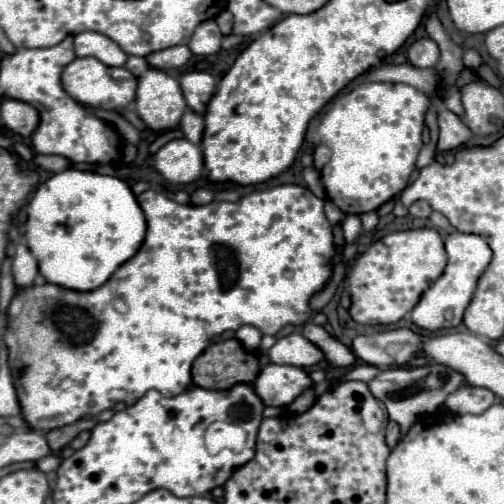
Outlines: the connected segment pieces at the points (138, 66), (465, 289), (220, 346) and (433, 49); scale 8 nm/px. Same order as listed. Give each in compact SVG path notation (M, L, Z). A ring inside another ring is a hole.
M128 57L126 61L126 69L134 71L134 75L138 75L138 95L136 95L136 113L138 117L152 129L152 131L168 131L168 129L176 129L182 121L182 115L186 111L186 101L180 89L180 83L176 77L158 71L158 69L150 69L144 57Z
M460 231L450 233L446 237L446 253L448 253L448 265L444 273L428 287L418 305L412 309L412 323L426 331L450 329L462 323L464 311L474 297L476 283L492 261L492 249L488 241L476 233L460 233Z
M238 339L210 345L192 367L192 383L204 389L230 389L236 383L254 383L260 373L258 355L246 351Z
M430 37L426 39L418 39L412 43L410 51L408 51L408 61L414 65L414 67L436 67L438 63L438 45L436 41L430 41Z

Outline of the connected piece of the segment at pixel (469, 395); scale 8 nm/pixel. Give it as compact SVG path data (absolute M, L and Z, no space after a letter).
M464 385L458 391L454 391L454 395L448 395L444 405L452 413L474 413L476 415L476 413L484 413L494 403L496 403L496 395L490 389Z

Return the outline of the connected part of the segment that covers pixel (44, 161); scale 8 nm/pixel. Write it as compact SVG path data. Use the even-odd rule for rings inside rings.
M36 155L36 165L40 167L40 169L46 169L46 171L54 171L54 173L58 173L58 171L64 171L64 169L68 169L72 163L66 159L66 157L62 157L62 155Z

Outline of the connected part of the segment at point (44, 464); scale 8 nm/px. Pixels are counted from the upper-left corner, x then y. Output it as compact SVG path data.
M50 453L50 455L46 455L46 459L40 459L40 461L36 463L36 467L38 467L38 469L42 469L44 473L50 473L50 471L56 471L60 463L62 463L62 457L60 457L60 455Z

